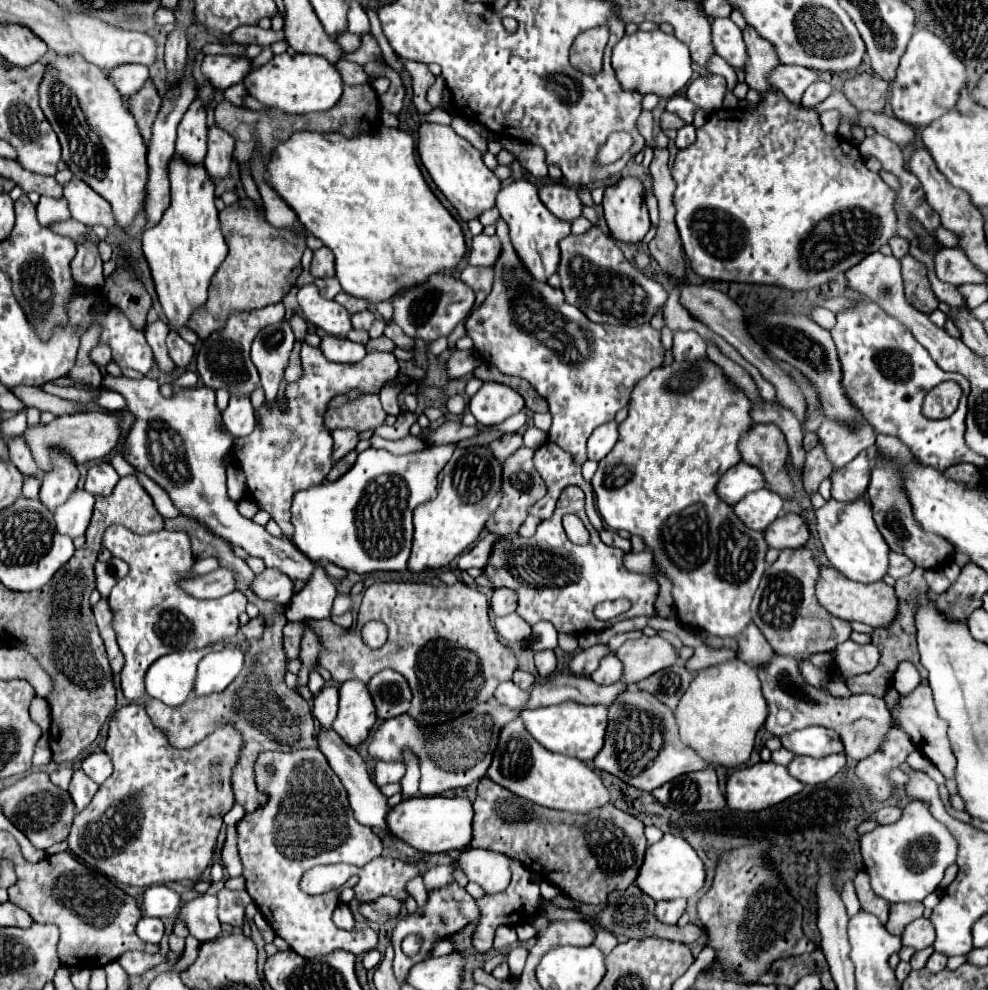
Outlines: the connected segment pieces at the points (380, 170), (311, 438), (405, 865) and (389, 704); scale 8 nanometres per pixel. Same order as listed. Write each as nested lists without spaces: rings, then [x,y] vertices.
[[[379,126],[377,134],[359,134],[355,138],[347,138],[337,132],[311,132],[311,130],[293,132],[285,142],[279,142],[279,146],[275,146],[271,158],[267,160],[267,180],[269,180],[269,186],[295,210],[295,214],[297,214],[299,222],[305,226],[305,230],[309,234],[317,236],[327,248],[331,248],[331,252],[335,254],[335,276],[337,276],[341,288],[351,296],[359,296],[369,302],[389,300],[395,292],[409,288],[409,284],[413,286],[413,284],[425,280],[433,272],[445,272],[449,268],[455,268],[467,250],[459,222],[449,214],[449,210],[437,200],[437,196],[427,186],[427,182],[419,170],[419,164],[415,160],[415,140],[405,130]]]
[[[305,340],[301,342],[301,362],[303,362],[303,378],[299,382],[287,386],[287,410],[281,412],[277,406],[269,410],[265,402],[259,411],[255,411],[255,430],[249,436],[233,438],[233,446],[231,446],[231,452],[233,452],[237,466],[247,476],[247,488],[249,488],[251,498],[259,504],[261,510],[267,510],[271,514],[271,518],[275,518],[275,522],[279,524],[283,534],[289,538],[293,534],[291,512],[289,512],[293,494],[301,488],[321,484],[333,466],[333,460],[331,460],[333,436],[325,428],[325,422],[323,422],[329,400],[333,396],[339,396],[339,394],[351,392],[351,390],[361,390],[365,394],[377,394],[385,382],[393,380],[399,374],[397,358],[391,352],[369,352],[357,364],[335,364],[323,356],[319,346],[311,346]]]
[[[375,858],[359,868],[359,882],[353,888],[359,902],[375,900],[383,894],[389,894],[397,900],[405,900],[405,884],[415,878],[419,868],[415,864],[397,860],[397,858]]]
[[[383,670],[369,680],[369,690],[381,720],[405,714],[411,702],[411,688],[407,680],[395,670]]]

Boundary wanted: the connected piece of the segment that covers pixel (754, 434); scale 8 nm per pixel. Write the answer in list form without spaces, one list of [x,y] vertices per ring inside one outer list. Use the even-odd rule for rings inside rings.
[[[753,424],[741,436],[741,454],[743,454],[743,462],[747,462],[751,466],[757,466],[763,472],[763,476],[767,480],[767,488],[771,488],[773,492],[777,492],[781,496],[791,496],[793,494],[791,476],[787,472],[789,448],[787,448],[783,432],[775,424]]]

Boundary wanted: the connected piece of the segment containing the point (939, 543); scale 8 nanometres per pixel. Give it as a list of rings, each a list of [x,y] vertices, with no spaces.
[[[879,434],[877,436],[877,452],[883,456],[883,460],[873,468],[871,472],[871,484],[869,484],[869,500],[871,500],[871,510],[873,510],[873,520],[881,532],[881,536],[885,538],[887,546],[897,552],[897,554],[905,554],[909,556],[915,566],[921,566],[921,568],[937,568],[941,566],[947,556],[951,554],[953,546],[943,540],[941,536],[935,536],[935,534],[927,534],[923,530],[919,530],[919,526],[915,524],[913,520],[913,514],[911,514],[911,506],[909,506],[909,500],[901,488],[901,462],[907,462],[911,458],[911,452],[909,448],[899,442],[897,438],[891,438],[891,436],[883,436]]]

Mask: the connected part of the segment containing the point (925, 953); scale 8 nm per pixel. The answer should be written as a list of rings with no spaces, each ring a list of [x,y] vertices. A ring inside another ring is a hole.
[[[927,948],[927,950],[921,950],[921,952],[915,952],[913,958],[911,958],[911,968],[913,968],[913,970],[921,970],[931,954],[933,954],[933,948]]]

